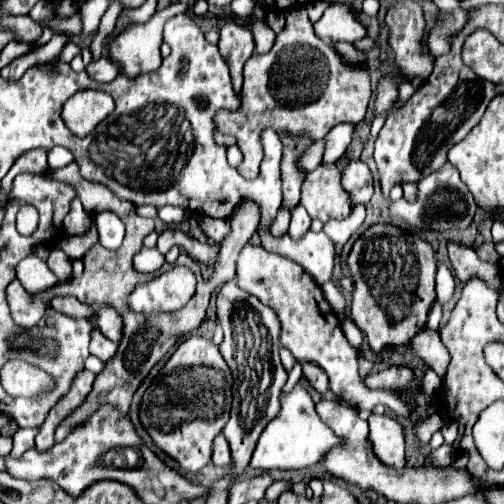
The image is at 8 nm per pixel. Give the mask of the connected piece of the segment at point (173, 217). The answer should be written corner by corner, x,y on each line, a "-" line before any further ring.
163,206
163,208
159,208
159,218
167,224
177,224
185,218
185,210
175,208
175,206

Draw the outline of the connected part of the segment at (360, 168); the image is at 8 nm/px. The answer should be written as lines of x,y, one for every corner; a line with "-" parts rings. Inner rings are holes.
355,160
345,168
341,184
345,192
349,192
351,208
355,208
357,204
367,204
373,196
373,178
369,166
361,160

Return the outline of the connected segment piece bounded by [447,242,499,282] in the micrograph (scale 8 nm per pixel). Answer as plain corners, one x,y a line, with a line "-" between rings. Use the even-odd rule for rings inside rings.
449,242
447,248
449,248
449,258
451,258
451,264
453,264
453,272
459,280
467,282
475,276
479,276
483,280
499,278
499,268
491,262
481,262
473,248
461,248
455,242

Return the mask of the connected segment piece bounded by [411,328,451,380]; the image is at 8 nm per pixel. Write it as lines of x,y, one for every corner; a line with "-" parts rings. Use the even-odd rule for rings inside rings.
425,328
419,334
415,334
411,338
411,352
415,356
419,356
425,364
429,364
441,376
441,380
445,378
445,370
447,370
447,364
451,358
449,358
447,348
441,342
437,330

